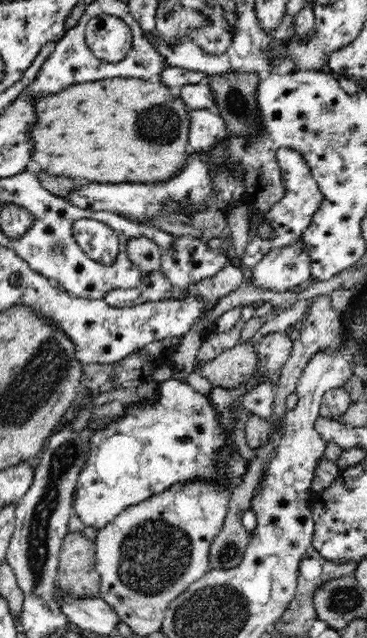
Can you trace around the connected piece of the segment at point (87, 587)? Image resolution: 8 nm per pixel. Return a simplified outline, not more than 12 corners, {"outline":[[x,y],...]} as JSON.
{"outline":[[67,531],[57,582],[75,597],[96,597],[95,544]]}

